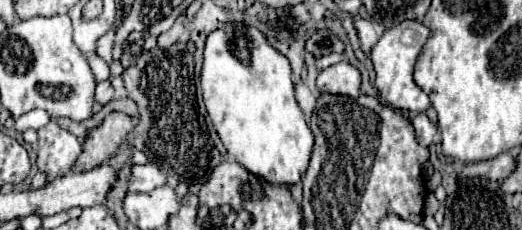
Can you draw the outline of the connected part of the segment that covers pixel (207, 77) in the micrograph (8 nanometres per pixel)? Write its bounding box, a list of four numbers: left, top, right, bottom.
[200,23,314,185]

